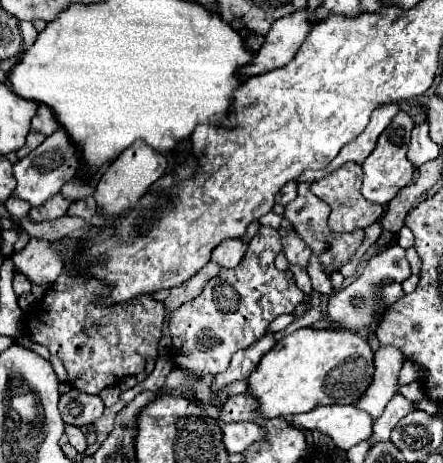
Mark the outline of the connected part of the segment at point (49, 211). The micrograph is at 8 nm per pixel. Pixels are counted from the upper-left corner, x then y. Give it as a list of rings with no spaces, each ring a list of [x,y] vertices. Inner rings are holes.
[[[57,193],[57,195],[53,195],[49,201],[45,201],[45,205],[41,205],[41,207],[31,207],[29,217],[33,217],[35,221],[55,219],[55,217],[65,215],[71,203],[73,203],[73,201],[69,201],[67,197],[63,197],[61,193]]]

